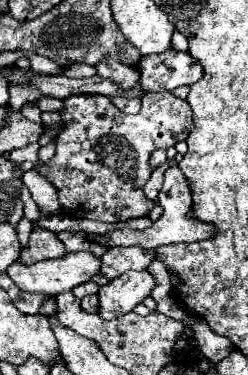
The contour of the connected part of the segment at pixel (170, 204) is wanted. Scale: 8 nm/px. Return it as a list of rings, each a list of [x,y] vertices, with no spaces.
[[[171,166],[167,172],[165,172],[165,182],[163,182],[163,188],[157,196],[159,204],[163,206],[163,216],[147,230],[131,230],[131,228],[123,228],[123,230],[113,230],[113,232],[107,232],[107,234],[87,234],[87,240],[89,242],[97,242],[97,244],[103,244],[107,248],[115,248],[115,246],[139,246],[139,248],[145,248],[145,250],[153,250],[153,248],[159,248],[163,244],[175,244],[175,242],[197,242],[197,240],[205,240],[213,234],[213,226],[211,224],[205,224],[205,222],[199,222],[199,220],[193,220],[187,216],[189,208],[191,208],[191,192],[189,192],[189,184],[183,176],[183,172],[177,168],[177,166]]]

